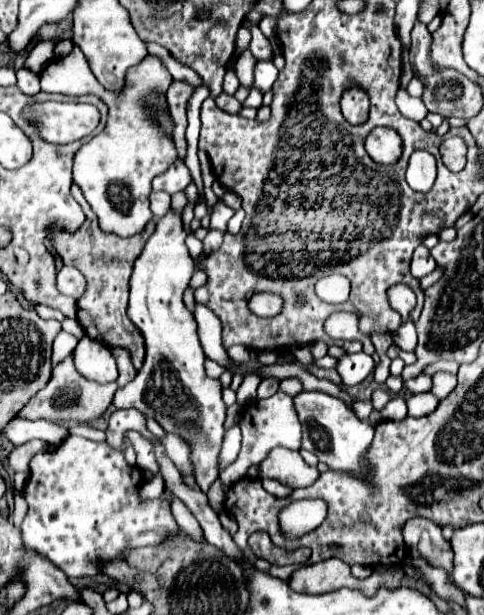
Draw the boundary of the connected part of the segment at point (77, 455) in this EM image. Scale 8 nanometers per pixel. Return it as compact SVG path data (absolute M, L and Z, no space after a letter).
M68 436L54 452L36 452L30 460L30 478L24 486L24 498L30 506L22 522L26 548L38 550L68 578L94 576L100 572L100 560L112 560L132 546L148 546L170 540L178 534L178 524L164 498L140 502L142 472L124 460L124 454L106 442L92 442L82 436Z

